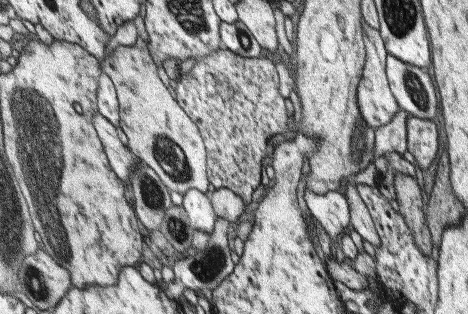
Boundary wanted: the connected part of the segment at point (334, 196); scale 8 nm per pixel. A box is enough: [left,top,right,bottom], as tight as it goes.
[303,188,351,262]

